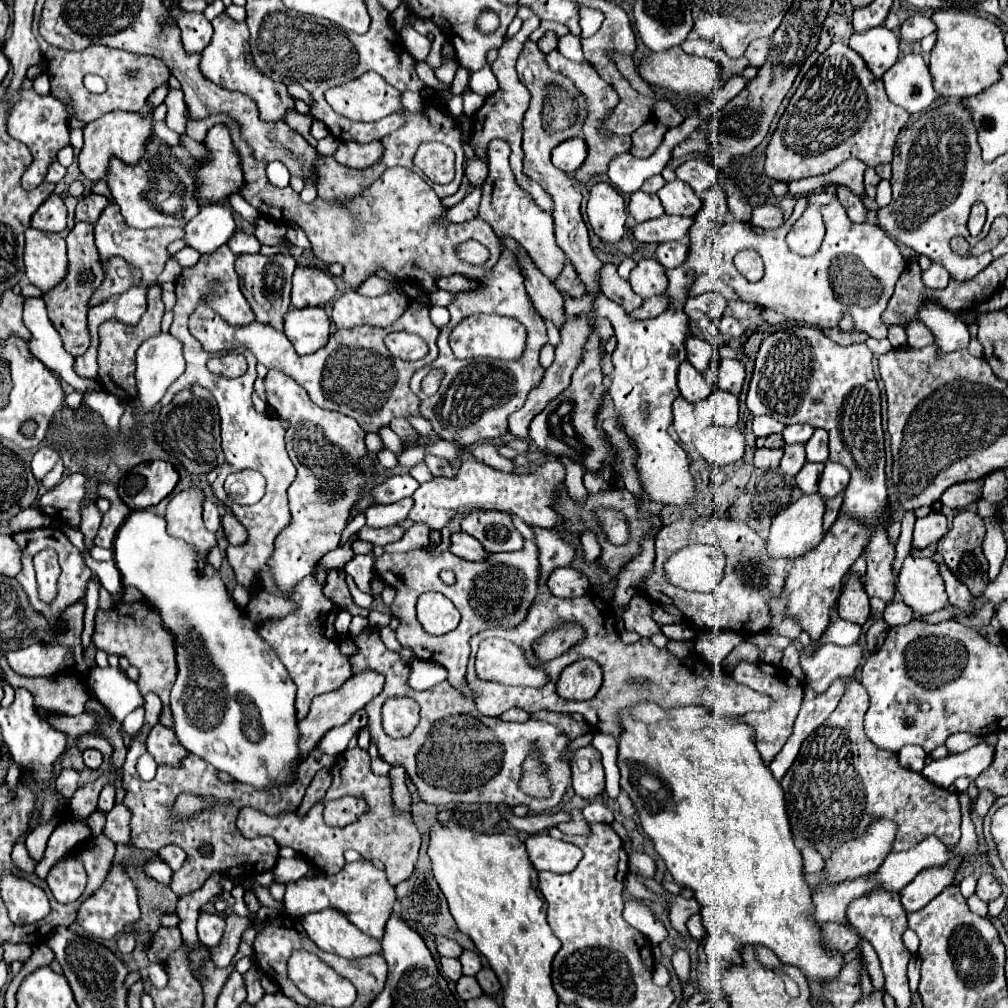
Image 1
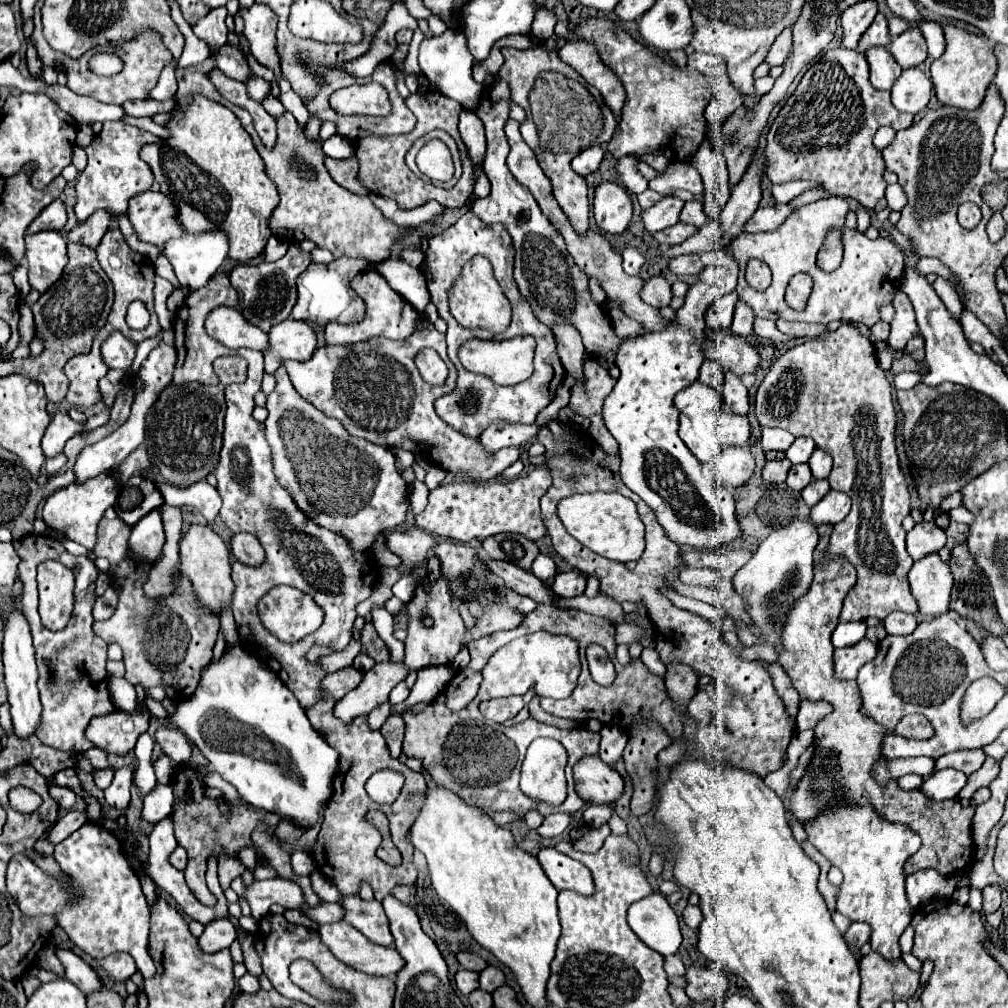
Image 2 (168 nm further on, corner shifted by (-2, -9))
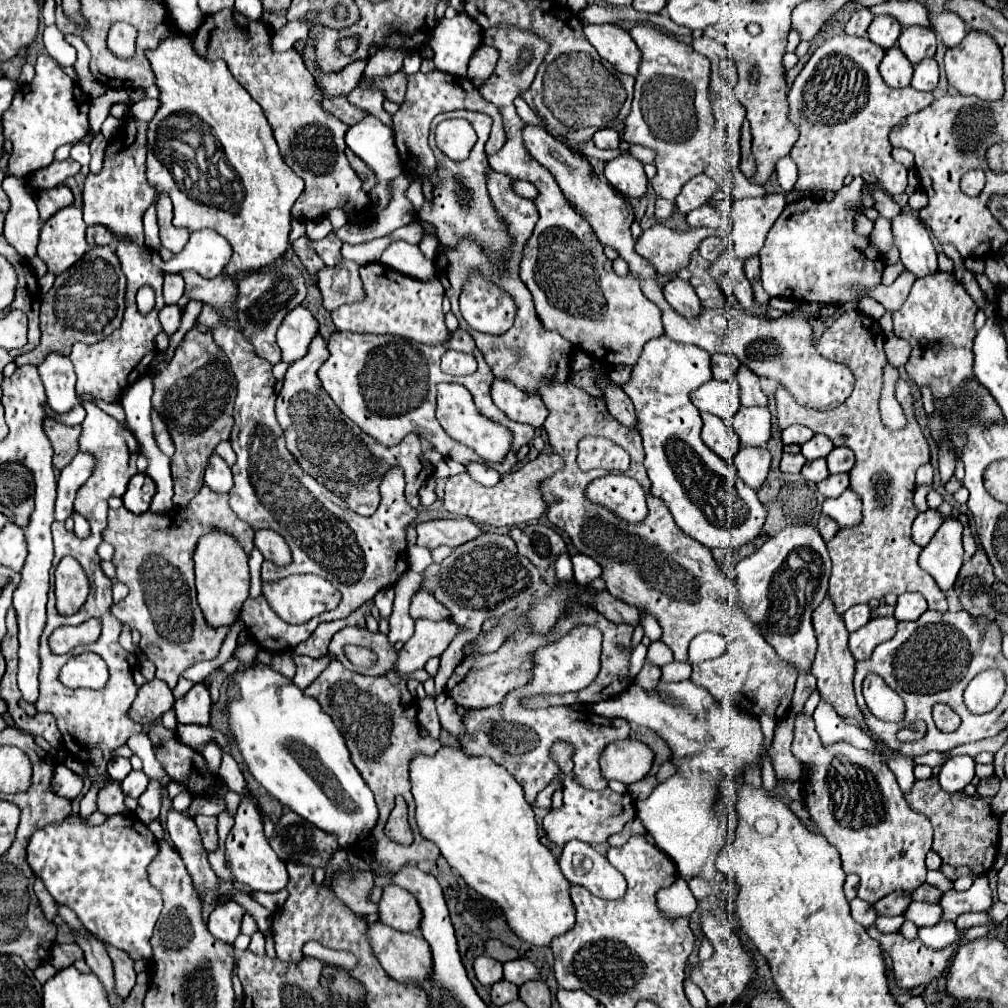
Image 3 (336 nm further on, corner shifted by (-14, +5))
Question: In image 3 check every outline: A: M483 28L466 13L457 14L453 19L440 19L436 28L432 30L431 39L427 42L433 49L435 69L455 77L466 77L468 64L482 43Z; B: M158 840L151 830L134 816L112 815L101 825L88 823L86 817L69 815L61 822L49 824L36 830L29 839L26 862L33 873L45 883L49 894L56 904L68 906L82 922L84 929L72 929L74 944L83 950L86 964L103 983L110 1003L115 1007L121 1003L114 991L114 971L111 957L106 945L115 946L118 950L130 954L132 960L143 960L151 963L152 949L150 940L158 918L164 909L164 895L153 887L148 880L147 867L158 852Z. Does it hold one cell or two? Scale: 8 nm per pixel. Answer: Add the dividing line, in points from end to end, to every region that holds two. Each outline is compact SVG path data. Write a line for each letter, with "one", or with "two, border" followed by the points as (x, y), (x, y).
A: one
B: two, border (84, 929), (94, 934), (105, 945)

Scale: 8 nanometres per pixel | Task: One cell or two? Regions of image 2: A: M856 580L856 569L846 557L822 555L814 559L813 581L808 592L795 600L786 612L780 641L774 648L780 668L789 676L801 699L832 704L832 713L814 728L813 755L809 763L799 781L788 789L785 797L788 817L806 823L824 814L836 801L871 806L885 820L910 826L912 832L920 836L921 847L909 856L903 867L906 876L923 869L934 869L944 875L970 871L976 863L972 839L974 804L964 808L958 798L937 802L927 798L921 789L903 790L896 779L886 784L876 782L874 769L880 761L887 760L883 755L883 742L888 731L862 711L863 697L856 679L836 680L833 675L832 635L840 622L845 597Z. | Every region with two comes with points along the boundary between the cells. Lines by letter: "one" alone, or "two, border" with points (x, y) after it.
A: one

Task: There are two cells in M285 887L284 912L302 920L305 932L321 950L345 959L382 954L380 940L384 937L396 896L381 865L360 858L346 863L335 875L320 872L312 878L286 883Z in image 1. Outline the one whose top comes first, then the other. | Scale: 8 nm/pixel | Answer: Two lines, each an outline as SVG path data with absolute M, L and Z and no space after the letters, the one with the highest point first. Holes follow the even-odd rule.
M360 858L355 862L346 863L343 870L335 875L324 875L320 872L312 878L301 878L286 883L284 912L291 917L303 918L306 914L328 908L337 909L349 919L355 927L377 940L382 940L387 921L392 915L395 903L395 891L388 883L386 873L381 865Z
M325 909L303 916L302 925L311 941L326 951L345 959L359 959L382 954L380 940L366 935L337 909Z

